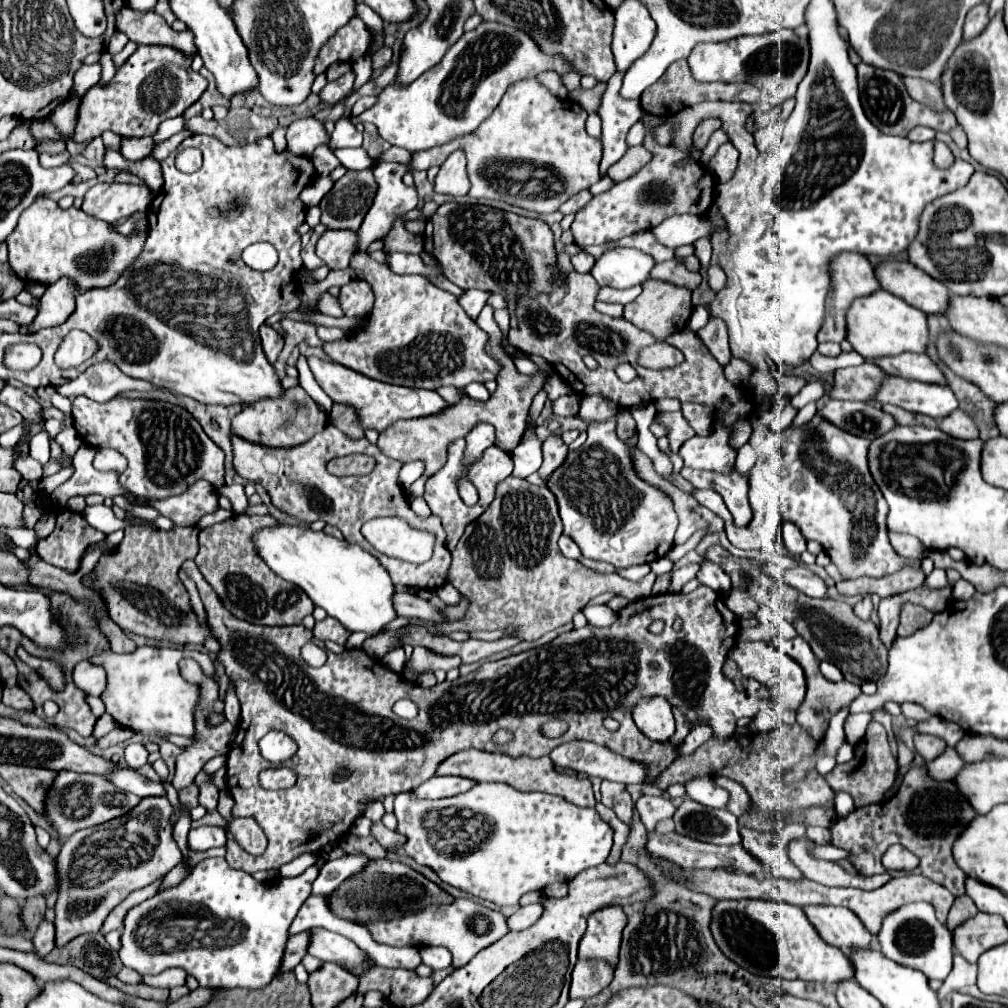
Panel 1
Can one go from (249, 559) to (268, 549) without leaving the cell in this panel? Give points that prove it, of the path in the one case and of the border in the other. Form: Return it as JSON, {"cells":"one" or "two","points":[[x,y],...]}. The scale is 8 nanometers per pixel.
{"cells":"two","points":[[281,523],[270,530],[257,532],[253,536],[253,542],[259,556],[265,560],[269,568],[277,576],[283,578],[283,580],[291,582]]}

